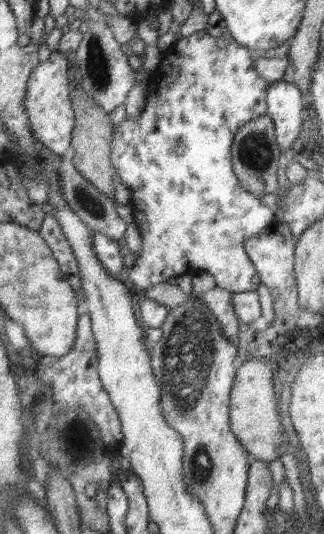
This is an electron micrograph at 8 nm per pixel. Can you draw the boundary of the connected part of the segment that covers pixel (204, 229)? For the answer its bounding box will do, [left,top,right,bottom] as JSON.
[111,29,274,293]

